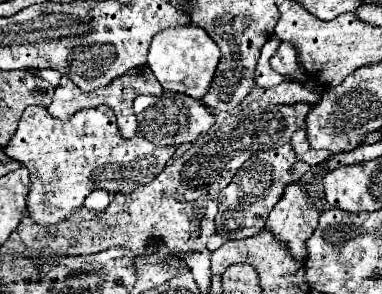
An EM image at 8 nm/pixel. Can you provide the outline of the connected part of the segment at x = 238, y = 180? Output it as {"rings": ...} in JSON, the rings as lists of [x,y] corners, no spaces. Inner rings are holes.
{"rings":[[[298,130],[292,136],[292,142],[284,144],[276,150],[268,152],[258,152],[252,158],[248,158],[242,168],[236,172],[232,182],[222,190],[218,196],[218,214],[216,214],[216,234],[226,242],[226,240],[242,240],[242,238],[252,238],[260,230],[264,230],[266,218],[270,210],[276,206],[280,200],[284,188],[296,180],[300,180],[310,166],[318,166],[324,160],[328,160],[332,154],[328,150],[314,150],[308,144],[308,136],[304,130]],[[294,150],[296,154],[294,154]],[[310,164],[310,166],[308,166]]]}

